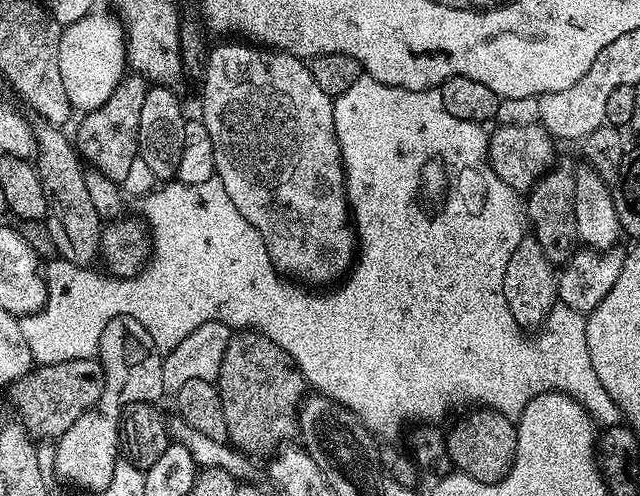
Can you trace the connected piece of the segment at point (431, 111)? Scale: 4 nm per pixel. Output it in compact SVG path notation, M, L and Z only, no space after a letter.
M366 74L358 81L354 81L354 86L346 89L346 93L335 96L332 108L334 109L334 129L340 142L340 155L344 158L344 184L348 190L348 206L351 218L354 220L354 230L358 240L358 258L339 286L327 293L317 293L307 286L297 285L282 277L276 266L270 261L268 250L258 229L254 229L254 225L250 225L250 221L246 221L246 217L242 217L242 213L238 213L238 209L234 209L234 201L230 201L230 193L226 193L220 179L213 178L203 181L202 184L168 181L157 186L151 194L147 194L139 200L138 205L140 205L141 211L139 214L146 220L150 239L152 235L152 260L149 263L147 260L146 265L141 266L140 271L132 279L105 277L103 274L101 274L102 276L91 275L91 270L88 269L76 274L80 276L72 275L67 279L64 274L73 270L70 261L59 257L47 260L42 271L48 287L45 305L40 311L20 319L22 337L26 337L26 345L30 345L33 360L37 364L43 365L58 361L93 358L92 347L84 347L84 323L88 323L88 319L92 319L92 323L88 323L88 331L96 331L96 327L100 327L100 323L108 323L112 318L129 315L146 329L153 339L153 345L161 353L174 350L175 346L194 329L205 325L206 322L216 320L225 323L231 329L255 329L270 341L274 341L274 345L281 347L288 354L289 359L295 363L297 369L304 374L305 384L313 392L338 401L346 409L353 411L360 422L376 437L396 435L403 429L404 423L435 424L440 421L436 419L442 418L451 407L456 407L459 403L483 405L493 411L501 411L503 415L516 417L519 416L522 409L526 409L526 405L531 399L547 391L559 391L562 395L569 395L570 398L577 399L601 428L621 426L620 407L611 399L601 381L597 380L596 373L590 365L590 349L586 349L585 318L571 308L557 305L546 317L544 326L535 333L528 334L522 332L521 327L514 321L514 313L510 313L504 296L506 265L510 261L514 249L518 249L518 245L526 237L530 224L526 214L526 203L521 192L510 189L510 185L506 185L506 181L497 177L494 169L488 164L489 132L479 123L462 121L458 117L454 117L454 113L446 113L446 105L442 105L439 90L411 91L401 87L387 87L382 81Z

